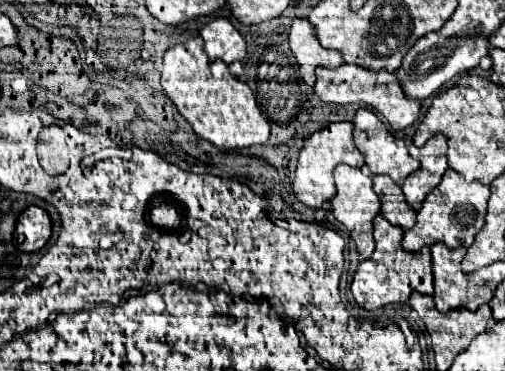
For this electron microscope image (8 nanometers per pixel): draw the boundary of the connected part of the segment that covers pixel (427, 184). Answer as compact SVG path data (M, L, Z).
M439 134L427 140L427 144L421 148L417 146L409 148L409 154L421 162L421 168L411 176L407 176L407 180L401 186L405 200L413 210L419 210L425 196L441 182L441 176L447 170L445 152L447 152L447 140L443 140L443 136Z

